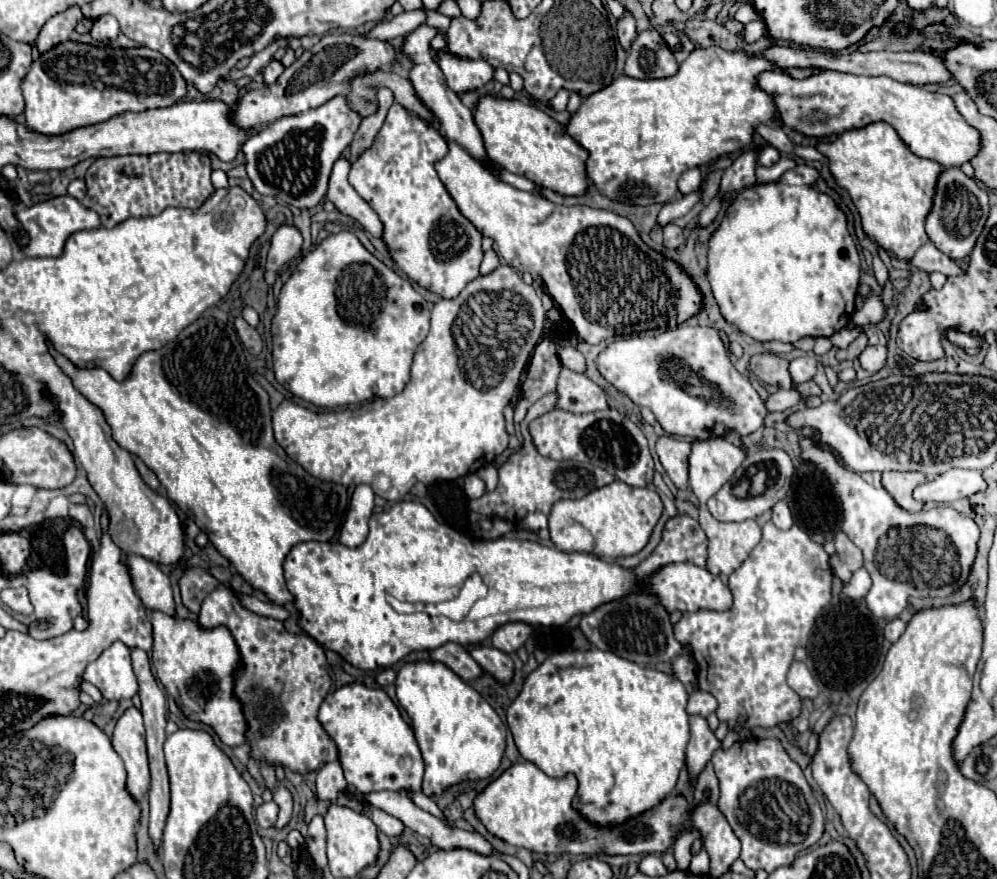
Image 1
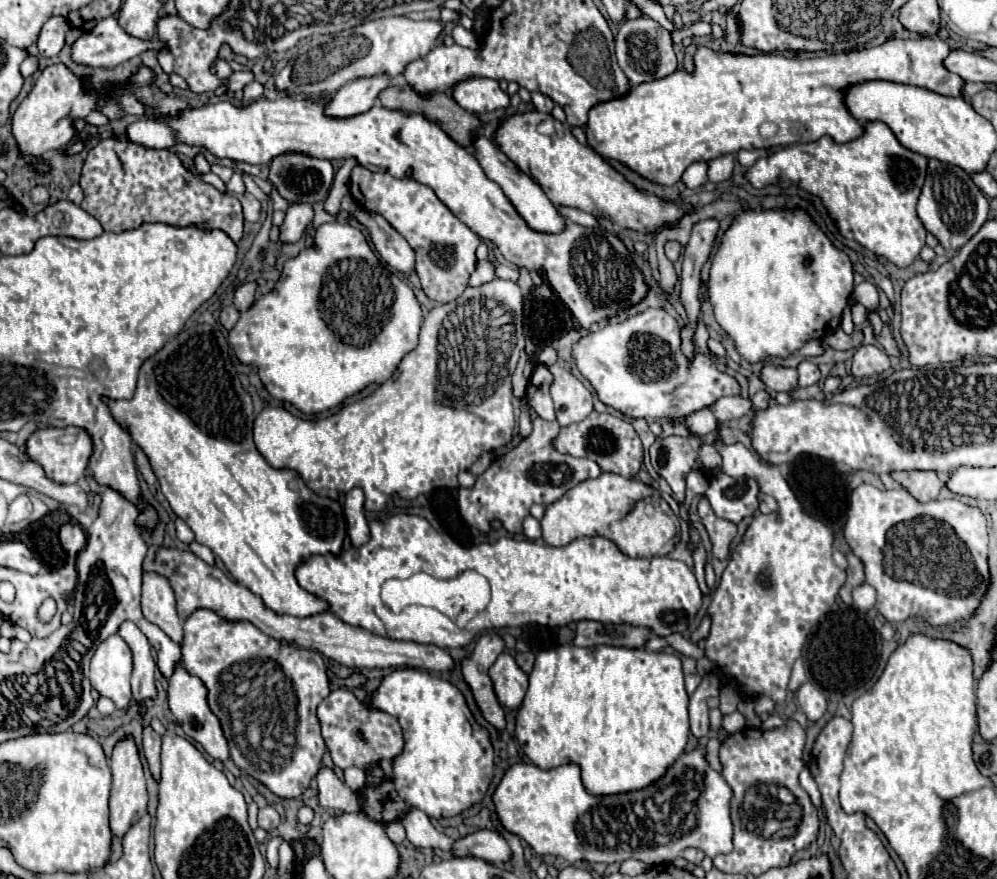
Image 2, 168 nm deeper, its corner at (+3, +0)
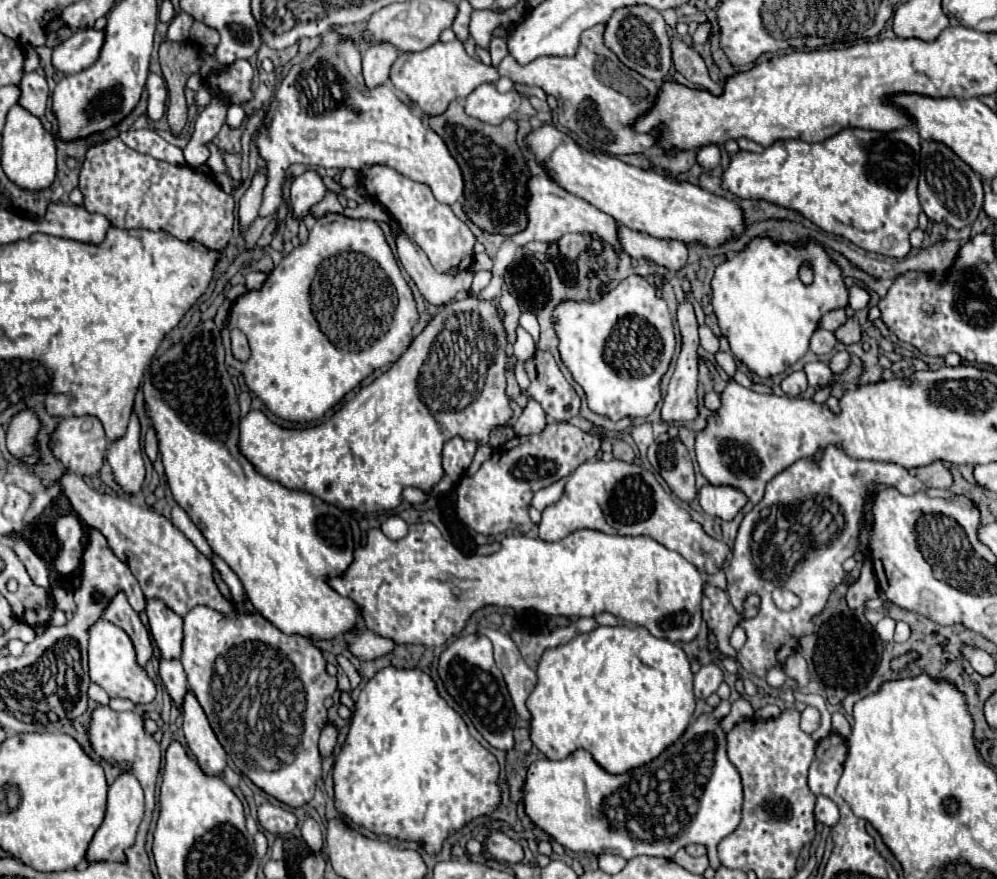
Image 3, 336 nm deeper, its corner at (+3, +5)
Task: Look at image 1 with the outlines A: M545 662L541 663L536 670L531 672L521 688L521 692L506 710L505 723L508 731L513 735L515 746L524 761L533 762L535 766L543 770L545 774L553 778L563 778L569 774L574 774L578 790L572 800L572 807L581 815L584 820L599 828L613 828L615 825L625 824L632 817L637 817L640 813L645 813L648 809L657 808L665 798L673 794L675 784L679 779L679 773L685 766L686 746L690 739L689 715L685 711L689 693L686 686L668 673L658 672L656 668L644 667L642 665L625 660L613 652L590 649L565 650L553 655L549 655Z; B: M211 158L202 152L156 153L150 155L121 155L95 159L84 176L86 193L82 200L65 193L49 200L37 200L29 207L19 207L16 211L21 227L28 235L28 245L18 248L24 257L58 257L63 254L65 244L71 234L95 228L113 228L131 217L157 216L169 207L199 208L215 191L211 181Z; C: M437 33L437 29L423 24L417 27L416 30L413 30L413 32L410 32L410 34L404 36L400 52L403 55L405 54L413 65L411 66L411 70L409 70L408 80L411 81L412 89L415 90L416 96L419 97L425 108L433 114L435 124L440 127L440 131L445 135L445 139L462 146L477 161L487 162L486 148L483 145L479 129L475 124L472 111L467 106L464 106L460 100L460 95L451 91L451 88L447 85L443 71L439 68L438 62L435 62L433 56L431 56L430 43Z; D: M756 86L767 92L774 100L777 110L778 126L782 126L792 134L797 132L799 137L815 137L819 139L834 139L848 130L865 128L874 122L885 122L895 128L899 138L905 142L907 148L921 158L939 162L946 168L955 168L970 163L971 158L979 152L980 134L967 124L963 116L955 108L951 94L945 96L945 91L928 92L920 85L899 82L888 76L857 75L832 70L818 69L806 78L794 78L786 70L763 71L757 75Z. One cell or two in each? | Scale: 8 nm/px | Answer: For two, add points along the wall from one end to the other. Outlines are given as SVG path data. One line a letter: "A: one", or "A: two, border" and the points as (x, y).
A: one
B: two, border (79, 201), (98, 215), (102, 226)
C: one
D: one

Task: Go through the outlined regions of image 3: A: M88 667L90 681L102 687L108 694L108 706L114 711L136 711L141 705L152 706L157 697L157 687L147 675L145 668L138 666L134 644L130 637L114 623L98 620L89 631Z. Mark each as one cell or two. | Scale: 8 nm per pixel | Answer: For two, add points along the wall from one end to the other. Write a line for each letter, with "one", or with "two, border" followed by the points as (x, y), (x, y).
A: two, border (110, 699), (117, 696), (128, 698), (137, 707)

